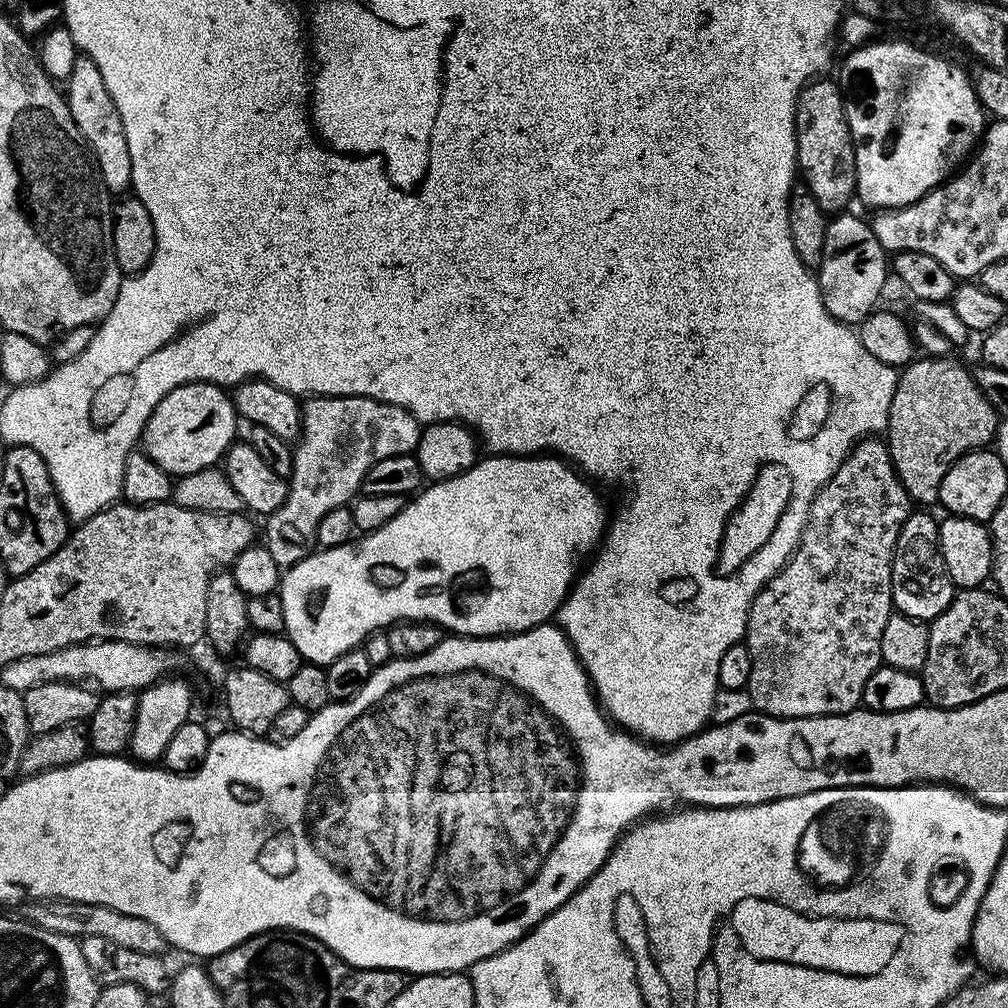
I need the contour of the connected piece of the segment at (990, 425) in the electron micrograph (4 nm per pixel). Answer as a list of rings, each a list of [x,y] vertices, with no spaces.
[[[948,356],[913,359],[899,373],[888,411],[886,443],[892,465],[906,494],[920,506],[935,505],[946,470],[960,456],[991,445],[998,431],[996,408],[982,394],[975,375],[952,359]]]

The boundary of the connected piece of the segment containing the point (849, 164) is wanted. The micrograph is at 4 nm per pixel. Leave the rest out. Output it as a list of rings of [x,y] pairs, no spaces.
[[[817,78],[809,80],[800,91],[796,103],[796,163],[803,187],[814,194],[818,206],[822,206],[825,214],[839,214],[849,207],[848,203],[856,196],[856,151],[850,134],[850,126],[846,122],[844,109],[844,93],[835,79]]]

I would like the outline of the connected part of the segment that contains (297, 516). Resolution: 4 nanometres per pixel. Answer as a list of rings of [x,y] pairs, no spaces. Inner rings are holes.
[[[308,396],[300,409],[300,438],[294,444],[286,502],[282,502],[282,506],[278,506],[278,510],[274,510],[263,521],[263,546],[270,550],[270,555],[281,570],[294,567],[312,553],[317,547],[318,522],[322,522],[330,510],[351,505],[357,499],[366,478],[366,470],[370,470],[374,462],[415,453],[421,431],[420,421],[415,420],[406,408],[396,404],[387,404],[369,396]]]

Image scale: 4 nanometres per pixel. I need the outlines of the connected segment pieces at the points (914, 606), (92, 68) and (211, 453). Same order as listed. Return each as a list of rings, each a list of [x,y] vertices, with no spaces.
[[[916,510],[906,518],[892,555],[892,603],[895,611],[925,622],[935,620],[938,614],[947,610],[958,591],[940,553],[937,517],[932,517],[928,512],[931,511]]]
[[[82,54],[76,58],[74,70],[66,81],[66,99],[68,108],[71,111],[71,117],[75,120],[75,125],[78,126],[79,132],[83,134],[84,140],[88,143],[89,151],[92,153],[96,168],[99,170],[100,180],[109,193],[120,194],[116,192],[120,192],[124,188],[126,190],[131,185],[133,172],[125,126],[123,126],[121,115],[118,114],[118,108],[114,105],[114,100],[110,97],[109,90],[102,80],[102,74],[99,73],[98,66],[94,65],[93,60],[88,56]]]
[[[183,384],[166,394],[144,427],[142,450],[161,470],[175,478],[219,465],[228,455],[236,436],[236,407],[219,384]]]

